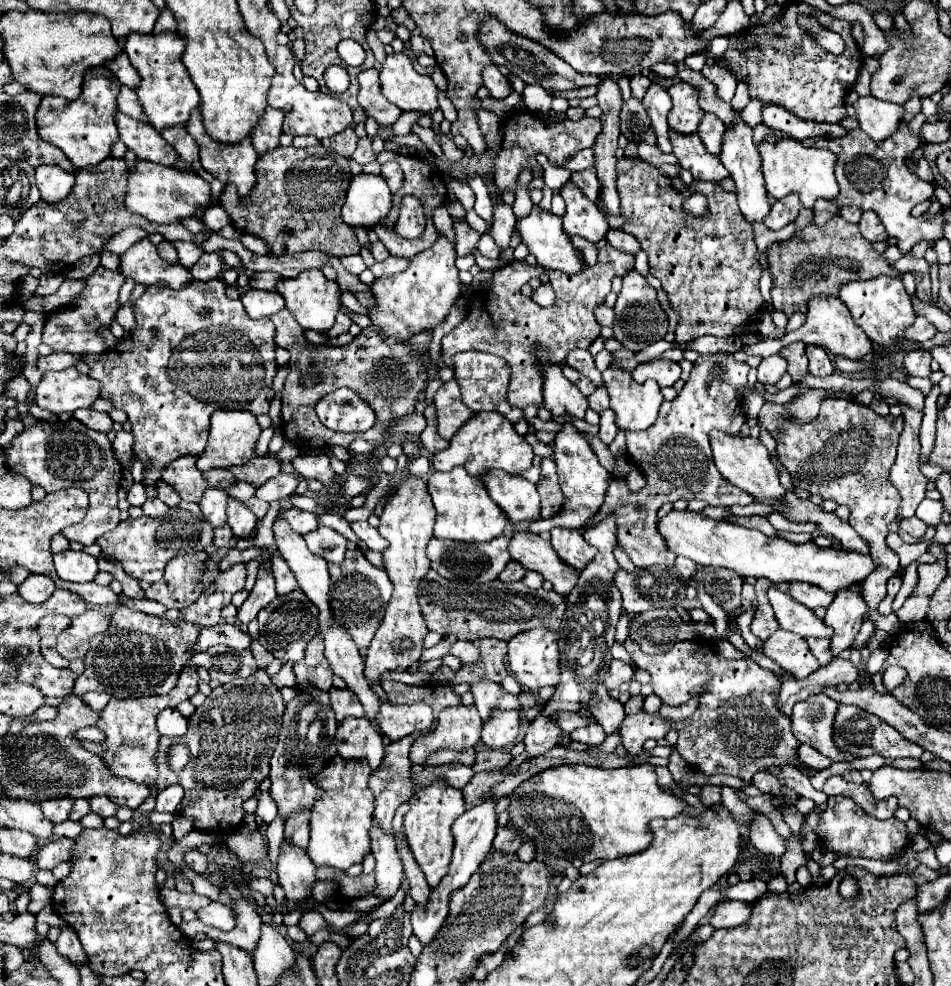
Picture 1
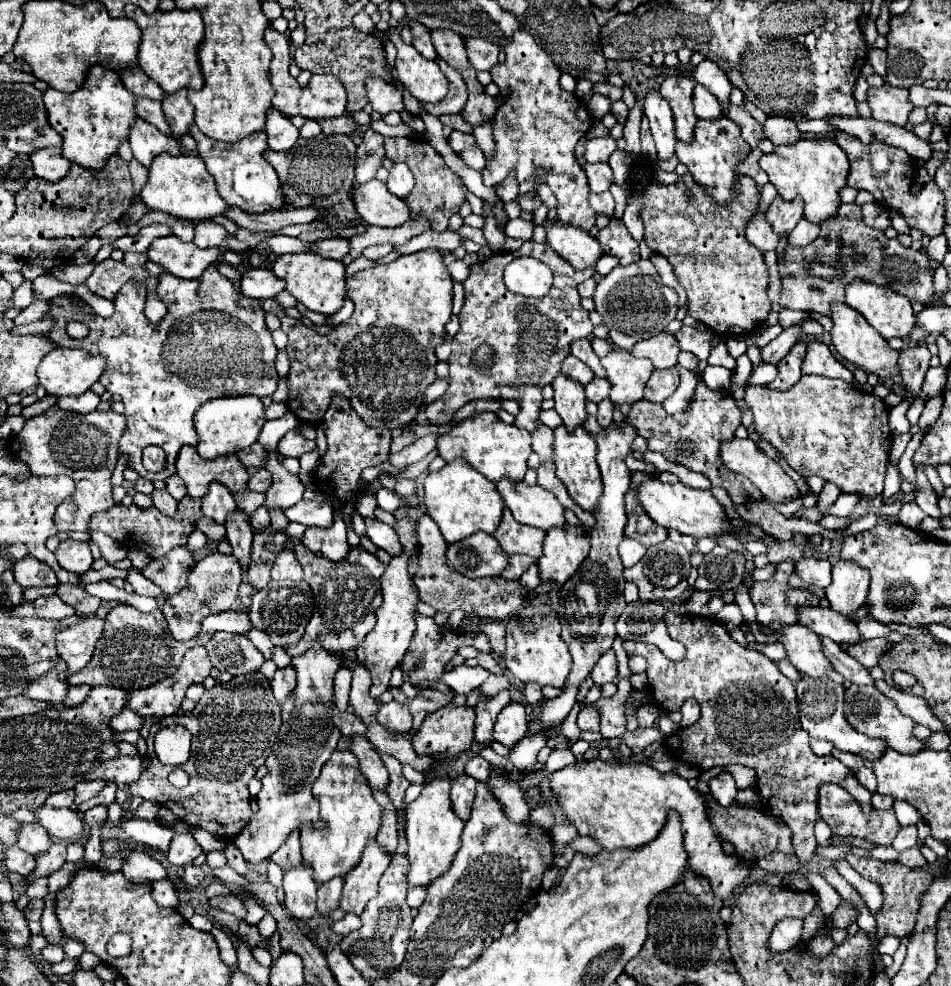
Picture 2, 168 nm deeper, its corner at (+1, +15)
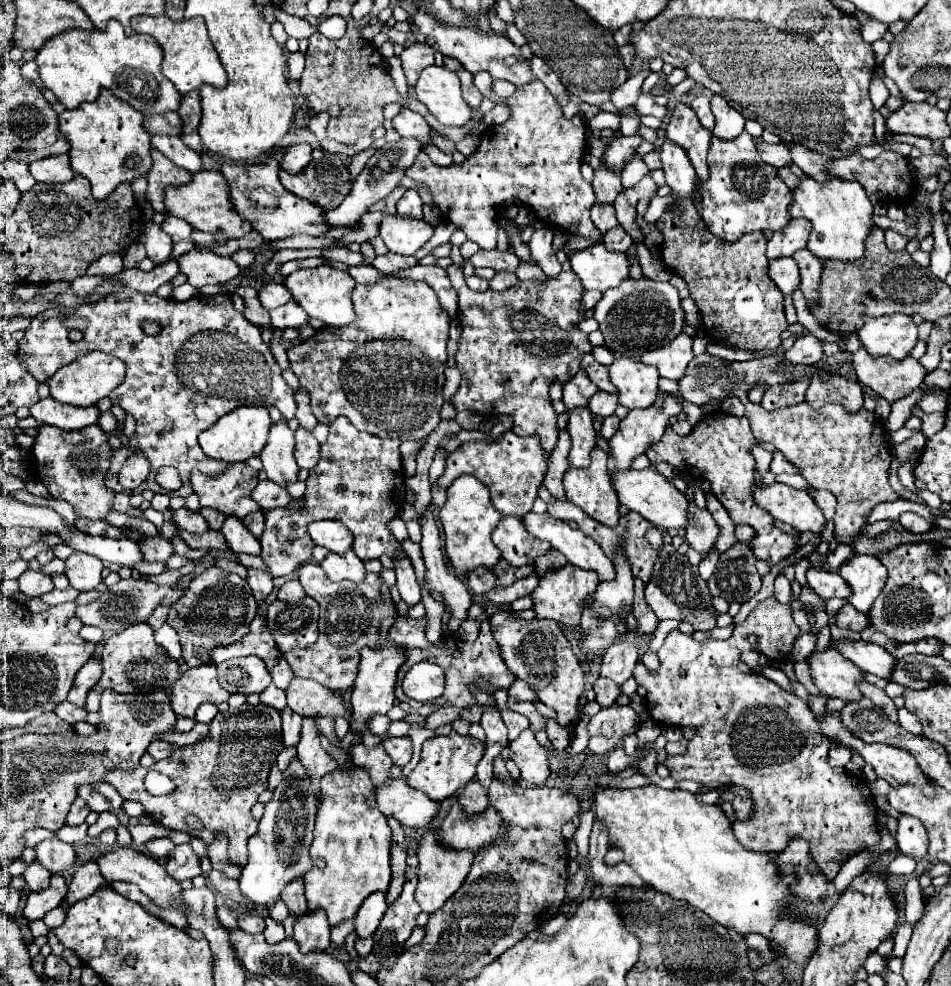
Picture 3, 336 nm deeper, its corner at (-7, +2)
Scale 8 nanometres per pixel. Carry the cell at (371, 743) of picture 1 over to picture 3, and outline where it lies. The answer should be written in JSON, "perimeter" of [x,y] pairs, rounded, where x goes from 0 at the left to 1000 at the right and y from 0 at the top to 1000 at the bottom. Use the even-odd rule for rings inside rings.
{"perimeter":[[[407,791],[399,797],[396,815],[405,828],[413,828],[430,840],[453,838],[464,822],[462,813],[455,813],[447,805],[441,805],[441,801],[430,799],[426,791]]]}

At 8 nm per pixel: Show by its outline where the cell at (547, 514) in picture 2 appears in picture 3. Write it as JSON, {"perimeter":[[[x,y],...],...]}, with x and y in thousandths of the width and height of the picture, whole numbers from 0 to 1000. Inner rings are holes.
{"perimeter":[[[552,521],[550,531],[558,542],[563,542],[569,548],[575,548],[581,556],[594,562],[598,572],[609,574],[613,578],[624,578],[632,590],[645,588],[647,586],[647,574],[645,570],[636,564],[632,554],[617,546],[611,538],[598,535],[596,529],[586,527],[577,521]]]}

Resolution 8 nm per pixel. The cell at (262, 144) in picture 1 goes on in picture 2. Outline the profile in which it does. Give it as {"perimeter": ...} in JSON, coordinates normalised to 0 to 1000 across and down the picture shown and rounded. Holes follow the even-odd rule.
{"perimeter":[[[291,111],[281,113],[279,135],[281,135],[281,147],[287,153],[302,153],[314,141],[314,131],[308,129],[304,119]]]}

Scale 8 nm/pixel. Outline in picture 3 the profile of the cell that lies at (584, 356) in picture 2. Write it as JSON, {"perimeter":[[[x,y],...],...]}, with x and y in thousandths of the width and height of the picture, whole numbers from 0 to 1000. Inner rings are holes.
{"perimeter":[[[624,367],[624,369],[617,373],[617,379],[619,379],[619,383],[630,391],[630,396],[640,398],[640,400],[647,400],[647,398],[649,398],[649,396],[647,396],[647,391],[642,389],[642,385],[640,385],[638,373],[636,373],[636,371],[632,371],[630,367]]]}

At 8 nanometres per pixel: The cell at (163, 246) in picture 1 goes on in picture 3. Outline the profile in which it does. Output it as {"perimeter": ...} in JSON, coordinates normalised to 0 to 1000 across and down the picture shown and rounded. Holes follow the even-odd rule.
{"perimeter":[[[161,225],[152,227],[148,241],[155,252],[155,262],[159,262],[163,268],[171,268],[178,264],[182,245],[180,245],[180,239],[169,233],[169,229],[165,229]]]}

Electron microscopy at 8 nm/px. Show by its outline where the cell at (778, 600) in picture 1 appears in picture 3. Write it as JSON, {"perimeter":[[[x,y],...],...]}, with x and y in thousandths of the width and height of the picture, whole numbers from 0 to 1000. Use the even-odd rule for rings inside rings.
{"perimeter":[[[876,649],[876,655],[891,669],[899,671],[907,682],[914,682],[914,684],[920,684],[924,688],[935,690],[939,680],[941,680],[943,669],[931,657],[926,657],[922,653],[914,653],[914,651],[907,651],[907,649],[901,649],[901,651],[895,651],[895,649],[878,651]]]}

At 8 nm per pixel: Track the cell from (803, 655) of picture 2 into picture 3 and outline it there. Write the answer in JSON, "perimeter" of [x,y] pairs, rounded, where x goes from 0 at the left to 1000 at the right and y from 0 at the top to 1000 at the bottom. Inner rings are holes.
{"perimeter":[[[872,657],[863,663],[853,665],[851,675],[855,694],[872,708],[884,708],[889,712],[903,712],[907,708],[907,702],[901,696],[910,690],[905,677],[886,667],[880,659]]]}

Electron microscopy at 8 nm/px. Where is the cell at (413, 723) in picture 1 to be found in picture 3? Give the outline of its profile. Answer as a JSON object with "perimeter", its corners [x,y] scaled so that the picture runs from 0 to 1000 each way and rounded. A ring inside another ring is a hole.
{"perimeter":[[[426,746],[426,748],[409,748],[409,751],[403,751],[401,755],[405,759],[405,763],[411,767],[413,775],[424,779],[430,771],[432,771],[432,763],[434,763],[434,755],[432,755],[432,748]]]}

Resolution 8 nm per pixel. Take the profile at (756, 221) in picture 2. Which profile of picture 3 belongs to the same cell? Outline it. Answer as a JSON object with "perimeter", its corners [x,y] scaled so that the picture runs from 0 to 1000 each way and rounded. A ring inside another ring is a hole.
{"perimeter":[[[817,262],[815,266],[809,266],[809,280],[825,300],[832,300],[840,292],[840,272],[834,262]]]}

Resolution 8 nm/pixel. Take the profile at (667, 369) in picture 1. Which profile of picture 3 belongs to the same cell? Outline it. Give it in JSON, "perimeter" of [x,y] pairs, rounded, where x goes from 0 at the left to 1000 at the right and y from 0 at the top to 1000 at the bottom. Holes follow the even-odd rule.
{"perimeter":[[[714,339],[706,347],[701,347],[695,353],[682,355],[676,359],[674,367],[689,371],[693,375],[693,381],[703,383],[703,385],[714,385],[720,381],[722,369],[729,365],[729,355],[727,355],[727,341]]]}

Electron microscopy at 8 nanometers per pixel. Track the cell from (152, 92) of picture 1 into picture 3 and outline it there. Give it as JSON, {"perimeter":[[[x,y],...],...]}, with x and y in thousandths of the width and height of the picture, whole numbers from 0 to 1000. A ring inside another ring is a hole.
{"perimeter":[[[174,14],[142,16],[142,18],[138,18],[138,28],[140,28],[140,32],[157,34],[167,43],[167,47],[171,49],[171,55],[174,55],[174,61],[169,67],[171,77],[176,81],[180,81],[184,85],[184,89],[190,91],[192,95],[207,91],[211,85],[222,85],[228,89],[234,89],[239,85],[239,73],[220,41],[218,26],[216,26],[213,18],[184,22],[184,20],[176,18]]]}

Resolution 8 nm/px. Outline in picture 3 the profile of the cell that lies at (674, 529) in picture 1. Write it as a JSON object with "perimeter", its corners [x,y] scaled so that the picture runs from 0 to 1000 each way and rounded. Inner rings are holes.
{"perimeter":[[[689,475],[647,477],[647,479],[642,479],[642,489],[645,489],[645,495],[651,503],[651,509],[659,517],[666,517],[666,519],[674,521],[676,525],[680,525],[689,533],[695,533],[697,538],[706,538],[706,535],[720,538],[725,507],[697,481],[693,481]]]}

